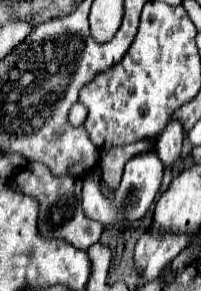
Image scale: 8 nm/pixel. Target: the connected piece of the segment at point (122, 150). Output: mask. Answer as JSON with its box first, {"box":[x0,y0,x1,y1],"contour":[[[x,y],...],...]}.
{"box":[99,138,153,190],"contour":[[[151,138],[139,140],[131,146],[119,146],[119,148],[113,148],[113,150],[103,150],[101,160],[99,160],[101,170],[103,170],[103,182],[115,190],[119,180],[121,180],[125,162],[131,160],[133,156],[141,154],[141,152],[147,152],[147,150],[153,150]]]}

